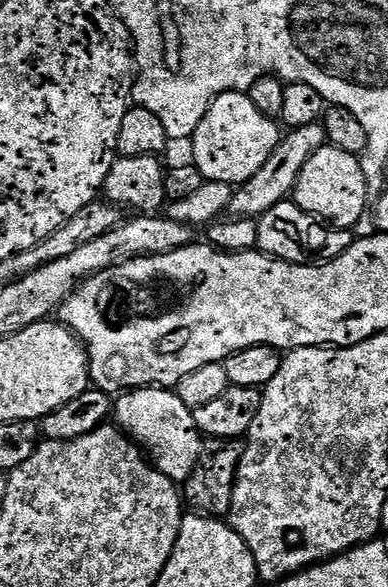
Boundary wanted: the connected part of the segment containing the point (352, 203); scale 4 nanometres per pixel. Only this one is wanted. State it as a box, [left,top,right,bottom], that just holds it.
[293,146,369,230]

